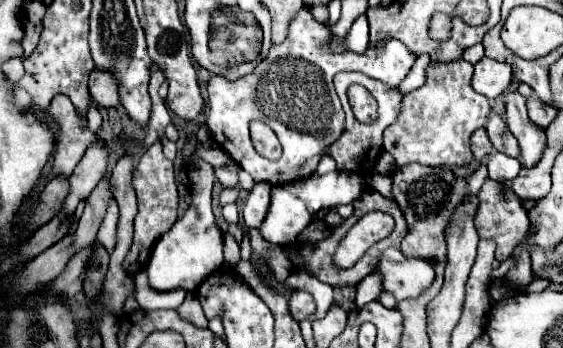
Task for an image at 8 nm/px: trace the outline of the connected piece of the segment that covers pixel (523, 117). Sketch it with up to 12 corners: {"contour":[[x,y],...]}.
{"contour":[[506,96],[506,122],[520,144],[524,168],[546,148],[544,128],[532,124],[526,98]]}

